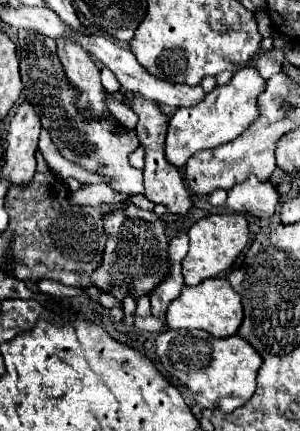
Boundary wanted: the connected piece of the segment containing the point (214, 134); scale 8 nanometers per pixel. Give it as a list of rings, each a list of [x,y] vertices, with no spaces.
[[[244,66],[234,72],[228,84],[216,86],[212,92],[206,94],[206,98],[198,106],[190,108],[178,108],[174,116],[170,118],[168,136],[166,136],[166,158],[176,168],[184,166],[186,160],[204,150],[204,148],[216,148],[220,144],[226,144],[234,140],[246,126],[252,126],[254,118],[258,118],[258,96],[266,88],[266,80],[254,70],[254,66]]]

